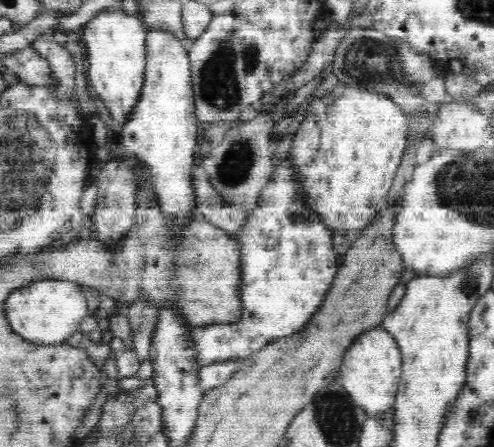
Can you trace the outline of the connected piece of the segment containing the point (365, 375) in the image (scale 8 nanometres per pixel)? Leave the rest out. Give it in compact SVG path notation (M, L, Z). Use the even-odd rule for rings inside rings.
M378 326L362 333L343 356L336 378L342 387L364 411L366 416L384 417L392 414L401 382L401 354L396 341L383 327Z

